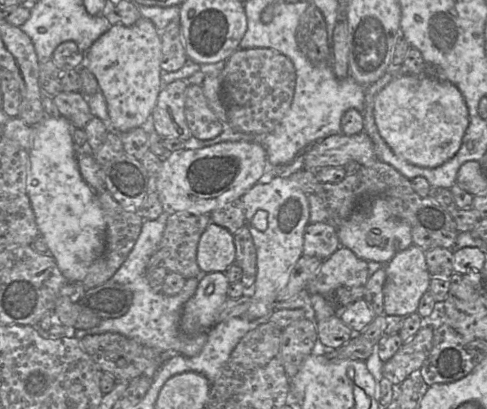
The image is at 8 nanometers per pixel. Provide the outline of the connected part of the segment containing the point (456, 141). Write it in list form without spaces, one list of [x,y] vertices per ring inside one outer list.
[[[397,74],[376,95],[373,114],[378,132],[390,149],[407,162],[426,168],[436,168],[454,157],[469,124],[459,89],[425,74]]]

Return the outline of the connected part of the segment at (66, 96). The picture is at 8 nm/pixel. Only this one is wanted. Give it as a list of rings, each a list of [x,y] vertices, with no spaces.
[[[62,92],[53,97],[60,116],[66,118],[73,128],[84,129],[93,118],[88,98],[80,92]]]

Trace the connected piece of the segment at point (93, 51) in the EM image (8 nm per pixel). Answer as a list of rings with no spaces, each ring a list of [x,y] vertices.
[[[141,17],[131,26],[112,25],[85,55],[85,65],[96,77],[99,90],[105,97],[110,128],[117,133],[124,133],[141,127],[152,116],[162,89],[162,42],[154,24]]]

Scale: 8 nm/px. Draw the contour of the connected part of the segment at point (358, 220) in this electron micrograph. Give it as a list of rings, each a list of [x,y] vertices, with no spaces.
[[[364,198],[359,209],[337,228],[342,247],[353,251],[359,258],[386,265],[397,253],[413,244],[410,225],[389,212],[384,198]]]

